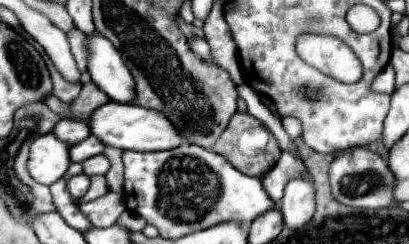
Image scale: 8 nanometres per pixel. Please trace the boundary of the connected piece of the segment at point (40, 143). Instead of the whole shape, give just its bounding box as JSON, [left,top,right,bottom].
[28,132,70,184]

